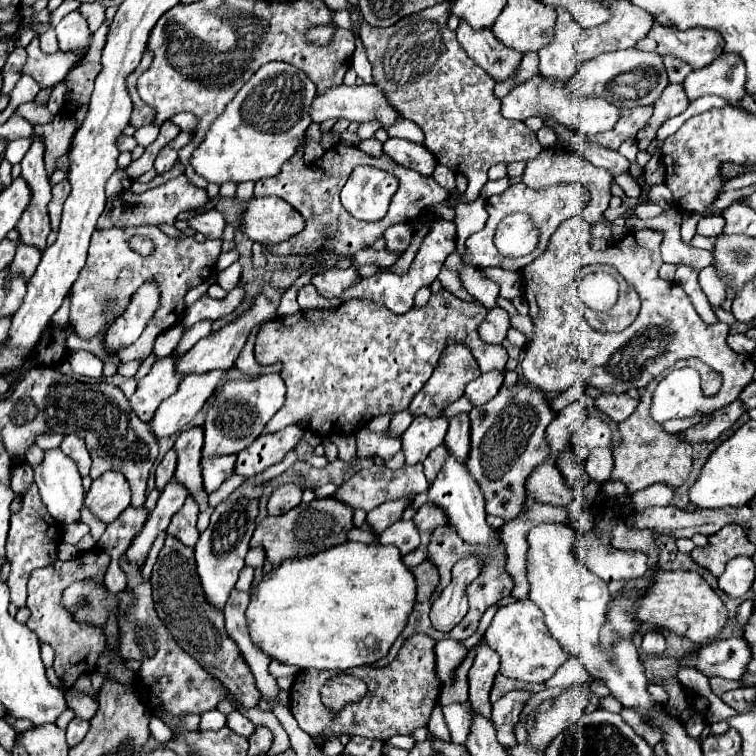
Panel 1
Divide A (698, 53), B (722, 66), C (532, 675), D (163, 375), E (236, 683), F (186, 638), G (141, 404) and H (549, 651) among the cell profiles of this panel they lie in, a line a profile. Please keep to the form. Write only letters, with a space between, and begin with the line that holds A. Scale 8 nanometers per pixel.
A
B
C H
D G
E F

